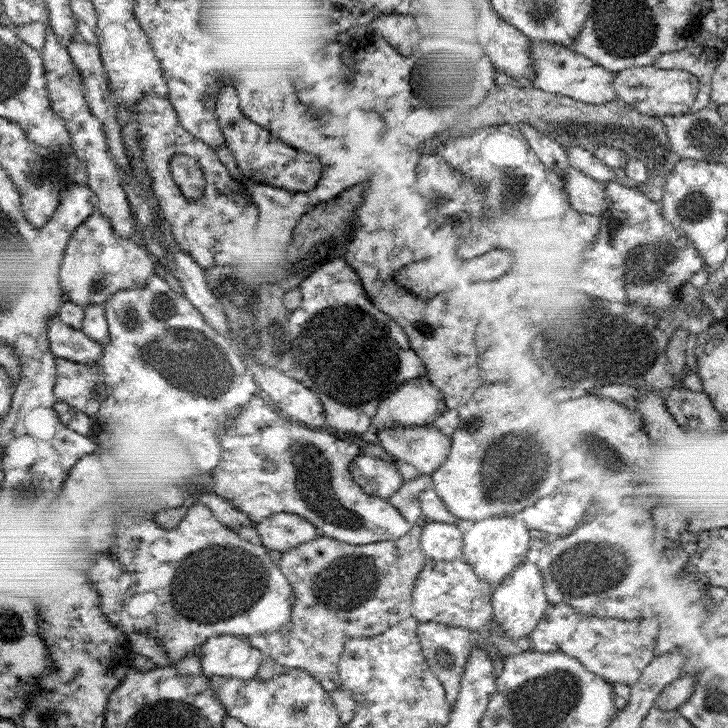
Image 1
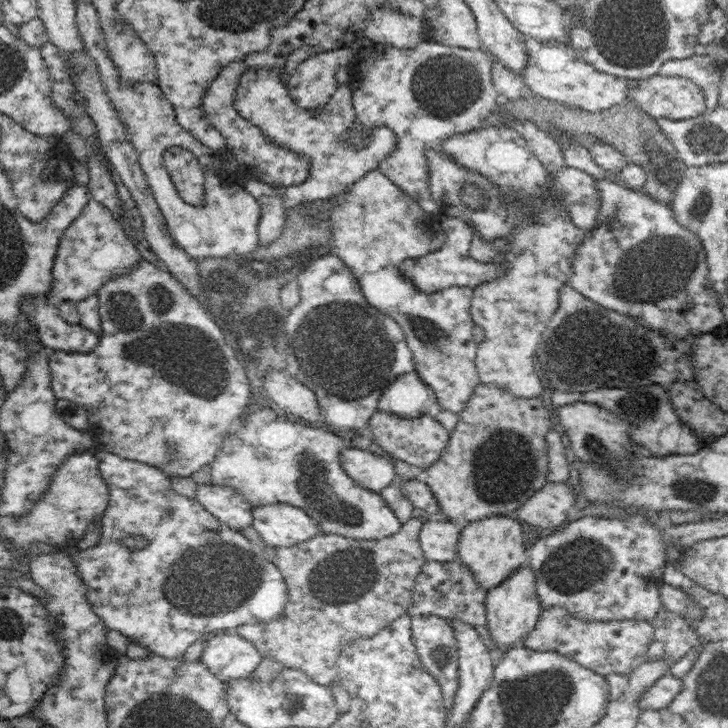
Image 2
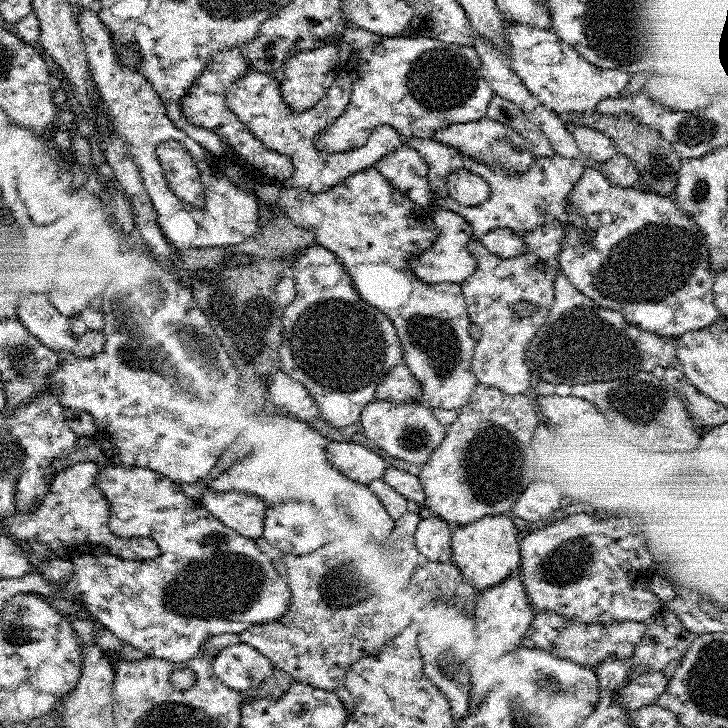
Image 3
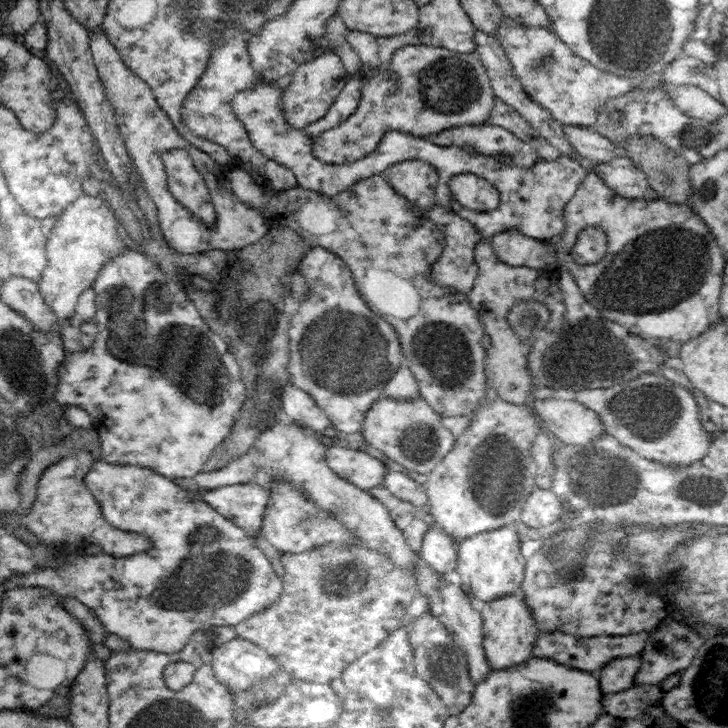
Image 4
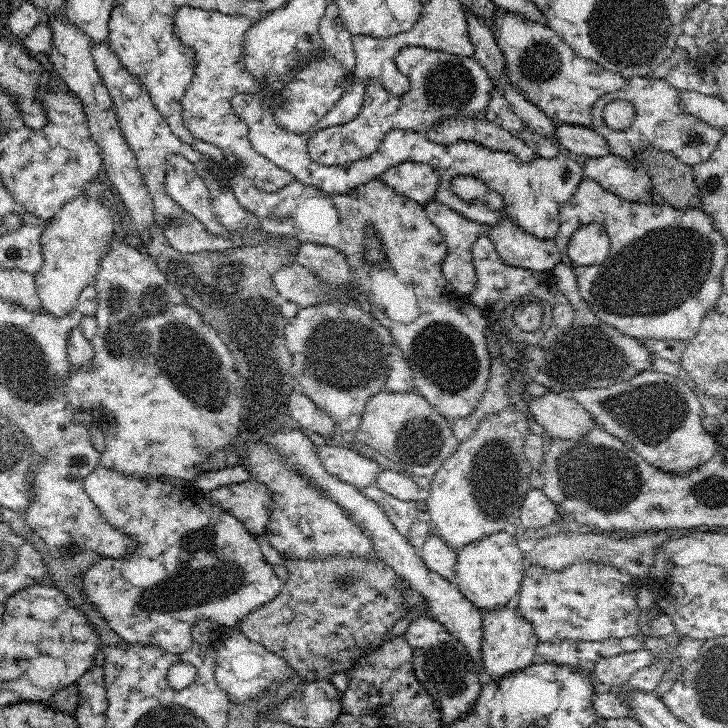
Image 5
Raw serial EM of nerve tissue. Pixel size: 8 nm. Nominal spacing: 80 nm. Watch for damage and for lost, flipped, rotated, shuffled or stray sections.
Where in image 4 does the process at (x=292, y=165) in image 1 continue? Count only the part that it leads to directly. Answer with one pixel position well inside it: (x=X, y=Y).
(x=208, y=112)

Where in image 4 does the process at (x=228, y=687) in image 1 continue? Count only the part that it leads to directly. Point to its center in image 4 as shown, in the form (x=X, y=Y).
(x=308, y=705)

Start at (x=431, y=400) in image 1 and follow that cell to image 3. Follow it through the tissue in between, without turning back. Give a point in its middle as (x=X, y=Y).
(x=399, y=387)

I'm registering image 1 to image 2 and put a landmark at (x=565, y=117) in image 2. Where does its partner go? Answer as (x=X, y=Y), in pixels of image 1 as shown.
(x=561, y=111)

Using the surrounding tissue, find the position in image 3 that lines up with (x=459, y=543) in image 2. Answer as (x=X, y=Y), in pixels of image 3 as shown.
(x=453, y=537)

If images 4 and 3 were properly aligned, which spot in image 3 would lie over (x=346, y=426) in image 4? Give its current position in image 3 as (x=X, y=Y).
(x=340, y=420)

